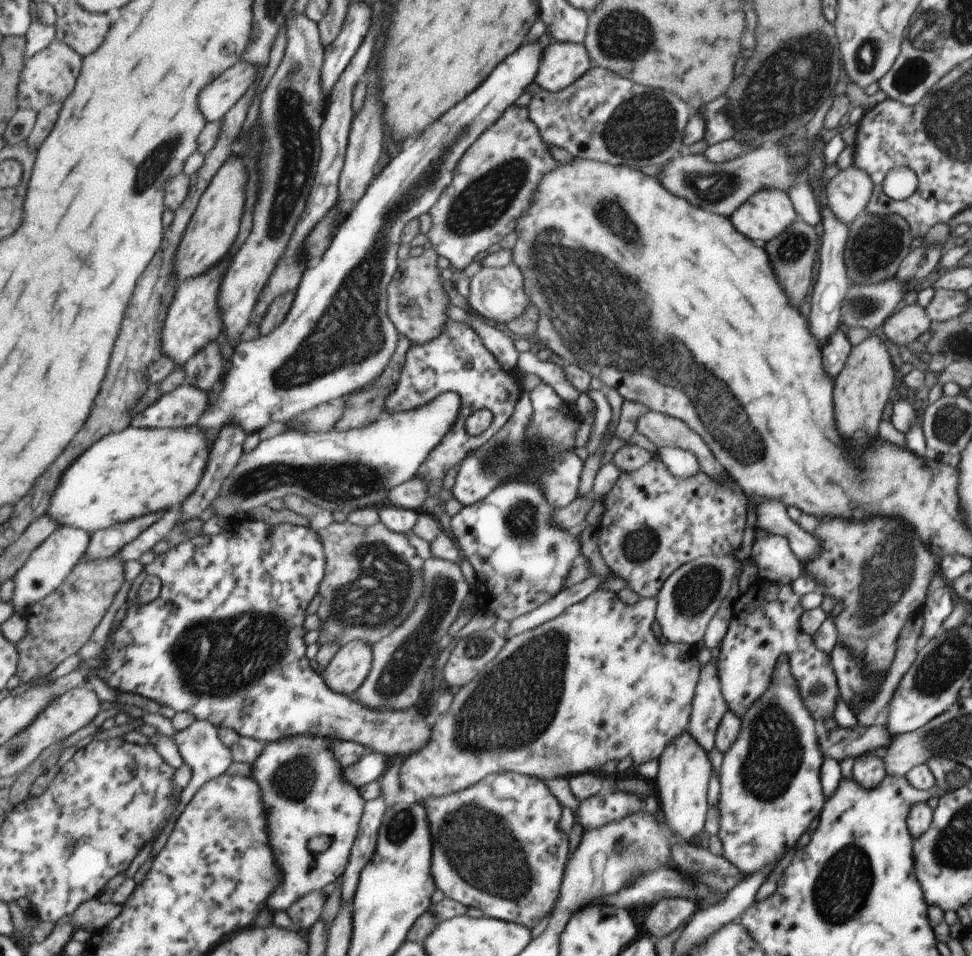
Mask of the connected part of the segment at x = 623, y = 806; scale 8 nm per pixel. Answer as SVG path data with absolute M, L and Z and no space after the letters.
M610 792L608 796L606 794L596 794L592 798L585 799L581 802L580 808L578 808L578 820L584 828L591 826L594 828L601 828L603 825L616 823L622 820L624 816L630 816L632 812L640 812L642 810L642 800L630 792Z

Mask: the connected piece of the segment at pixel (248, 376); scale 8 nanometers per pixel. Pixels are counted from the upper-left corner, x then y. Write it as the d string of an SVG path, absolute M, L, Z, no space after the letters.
M547 32L539 39L536 44L528 44L524 48L520 48L520 52L516 52L516 56L508 56L508 60L504 60L504 64L500 64L500 68L496 68L496 72L492 72L492 80L488 80L488 84L484 84L484 88L478 88L476 92L472 92L472 96L468 96L468 100L460 102L456 108L452 108L452 112L448 112L448 116L444 116L444 120L436 120L432 124L432 128L428 128L428 132L422 132L414 142L406 142L404 148L398 156L392 158L389 163L378 176L375 176L366 193L356 207L349 213L348 221L342 224L340 228L340 236L336 236L336 244L332 244L330 251L318 260L316 263L310 264L310 270L306 272L306 278L302 282L302 288L300 288L300 298L294 302L294 308L288 316L288 320L270 336L264 336L260 340L254 340L254 342L242 342L236 350L236 356L234 356L234 368L230 372L230 376L226 378L226 386L224 386L224 392L222 396L218 398L218 402L206 412L206 416L200 420L200 426L203 430L208 430L208 436L212 436L212 440L218 440L222 430L228 428L228 426L240 426L244 428L246 432L256 432L256 430L262 430L264 426L268 426L270 422L290 422L292 418L296 418L298 414L307 412L308 410L316 409L322 404L329 404L333 402L341 402L342 400L351 399L352 395L357 391L366 389L368 386L374 385L374 380L379 380L383 372L390 365L388 358L391 358L398 349L399 332L393 326L393 323L387 316L387 289L394 281L394 272L396 272L396 252L398 252L398 246L400 246L400 234L404 230L404 226L410 222L410 220L418 219L423 213L431 211L435 204L442 198L446 189L454 182L454 175L458 168L459 161L463 159L463 155L469 151L479 140L479 137L483 135L488 128L491 128L499 119L504 115L504 112L512 108L524 93L530 82L535 81L535 77L539 73L539 68L542 65L542 58L546 54L546 50L551 46L551 42L554 38L550 37Z

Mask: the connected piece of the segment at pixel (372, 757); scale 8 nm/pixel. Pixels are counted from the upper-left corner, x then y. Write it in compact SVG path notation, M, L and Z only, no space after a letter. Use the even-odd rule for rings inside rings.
M378 752L366 754L360 762L343 768L344 777L358 789L361 785L373 782L379 779L391 764ZM386 768L386 770L384 770Z

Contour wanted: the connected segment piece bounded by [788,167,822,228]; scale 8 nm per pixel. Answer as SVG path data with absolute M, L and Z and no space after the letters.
M806 167L801 171L797 184L788 192L788 197L794 202L795 210L800 219L809 226L820 228L821 211L808 184Z

